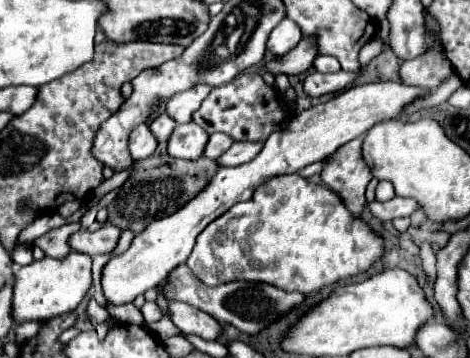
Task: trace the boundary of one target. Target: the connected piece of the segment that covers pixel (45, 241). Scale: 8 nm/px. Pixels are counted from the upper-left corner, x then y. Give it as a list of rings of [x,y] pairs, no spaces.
[[[79,223],[61,225],[61,227],[53,229],[51,233],[45,233],[43,237],[35,239],[33,245],[41,247],[41,249],[45,251],[45,255],[49,255],[49,257],[55,257],[55,259],[61,257],[61,259],[63,259],[63,257],[71,251],[71,247],[67,245],[67,239],[69,239],[70,235],[75,233],[79,227],[81,227]]]

